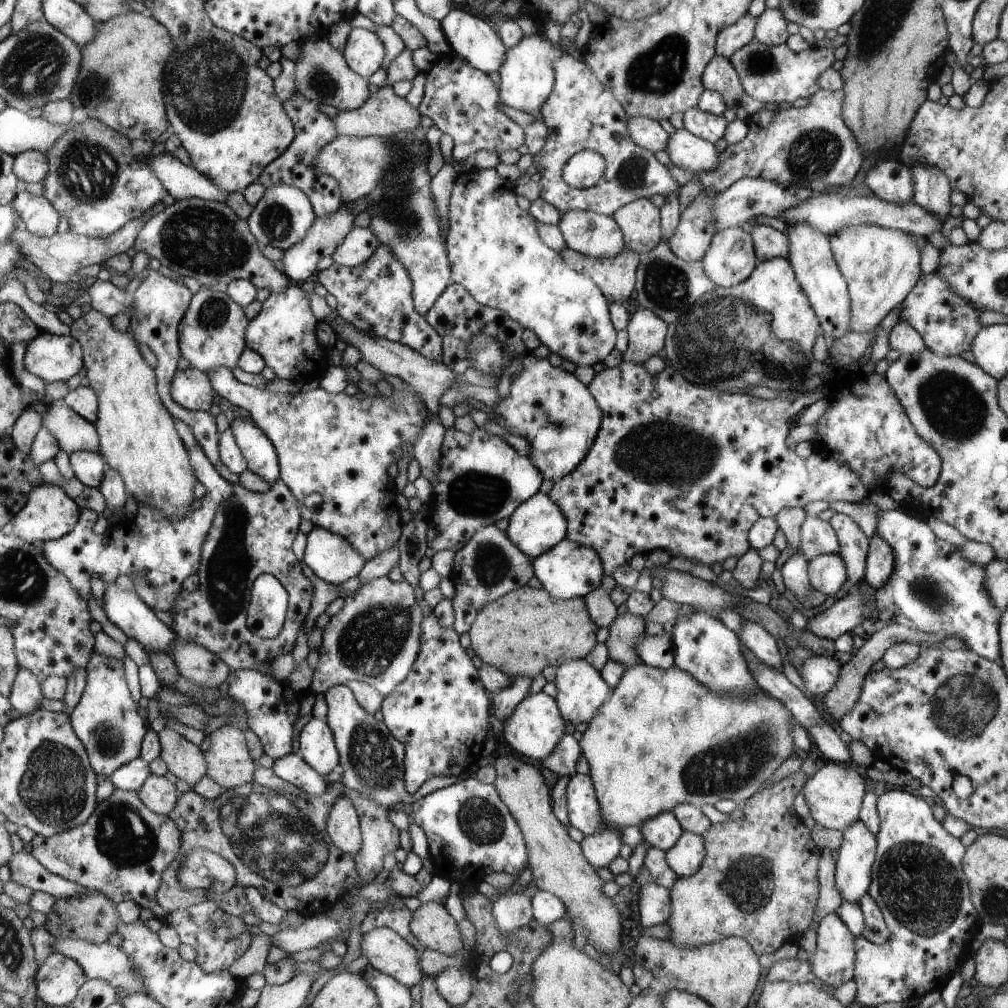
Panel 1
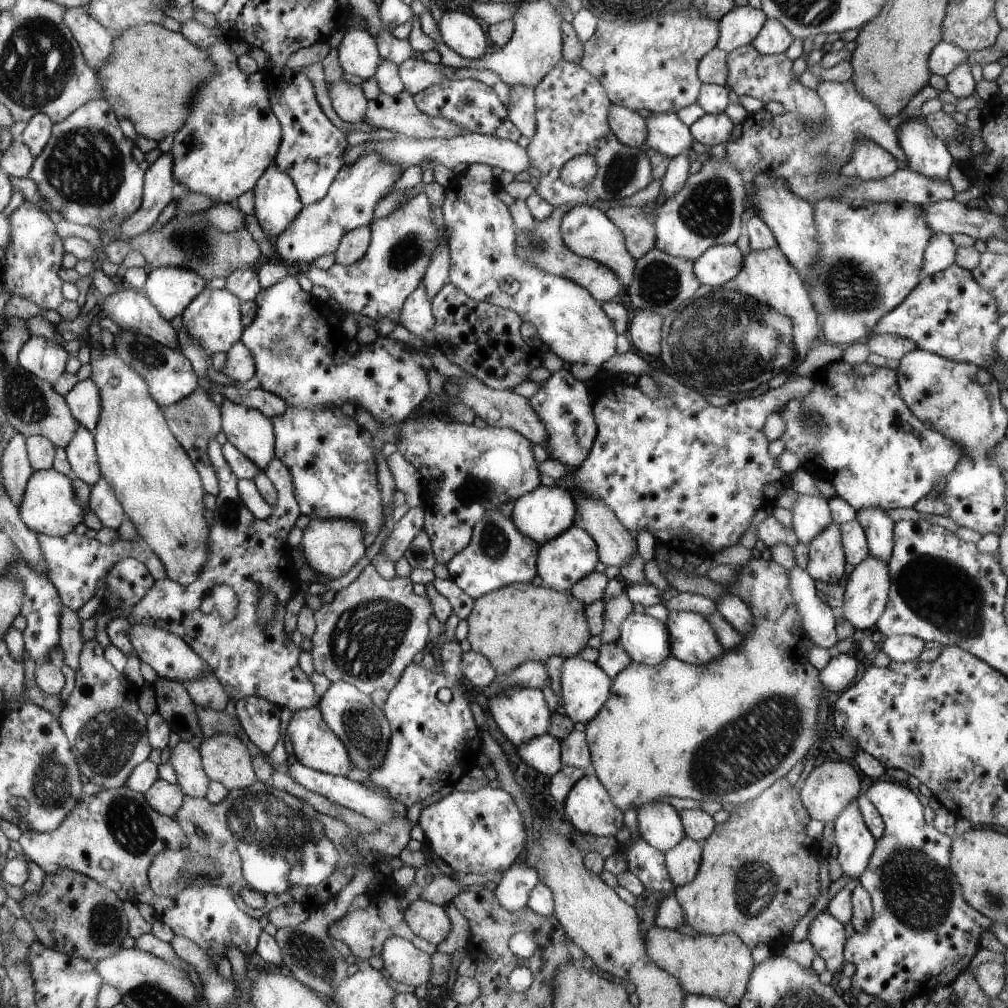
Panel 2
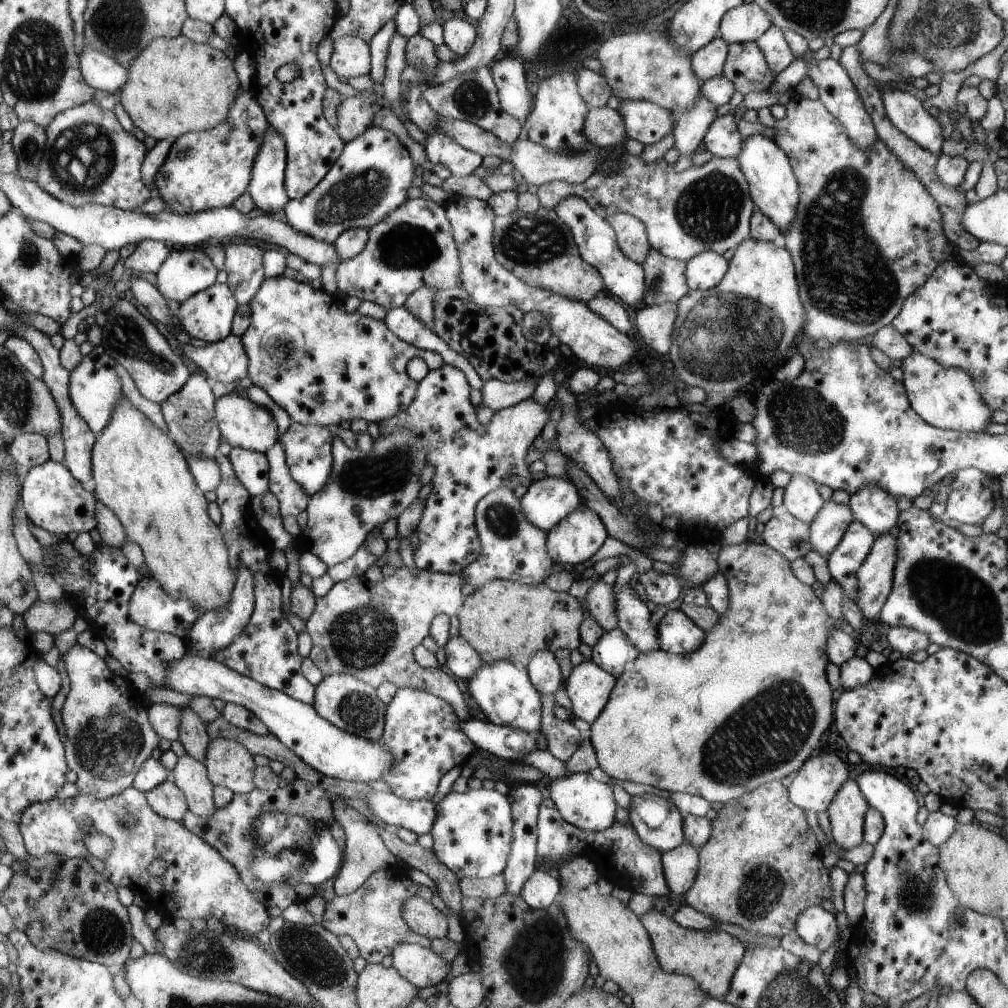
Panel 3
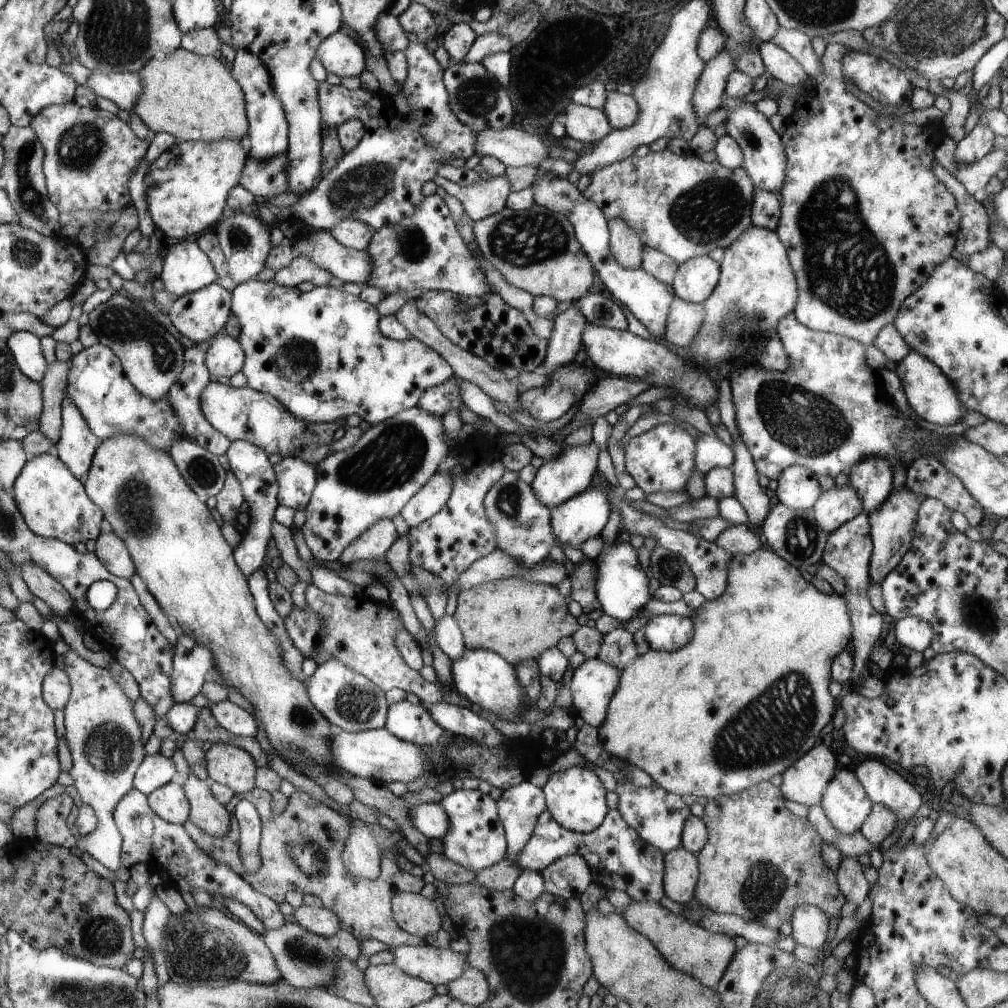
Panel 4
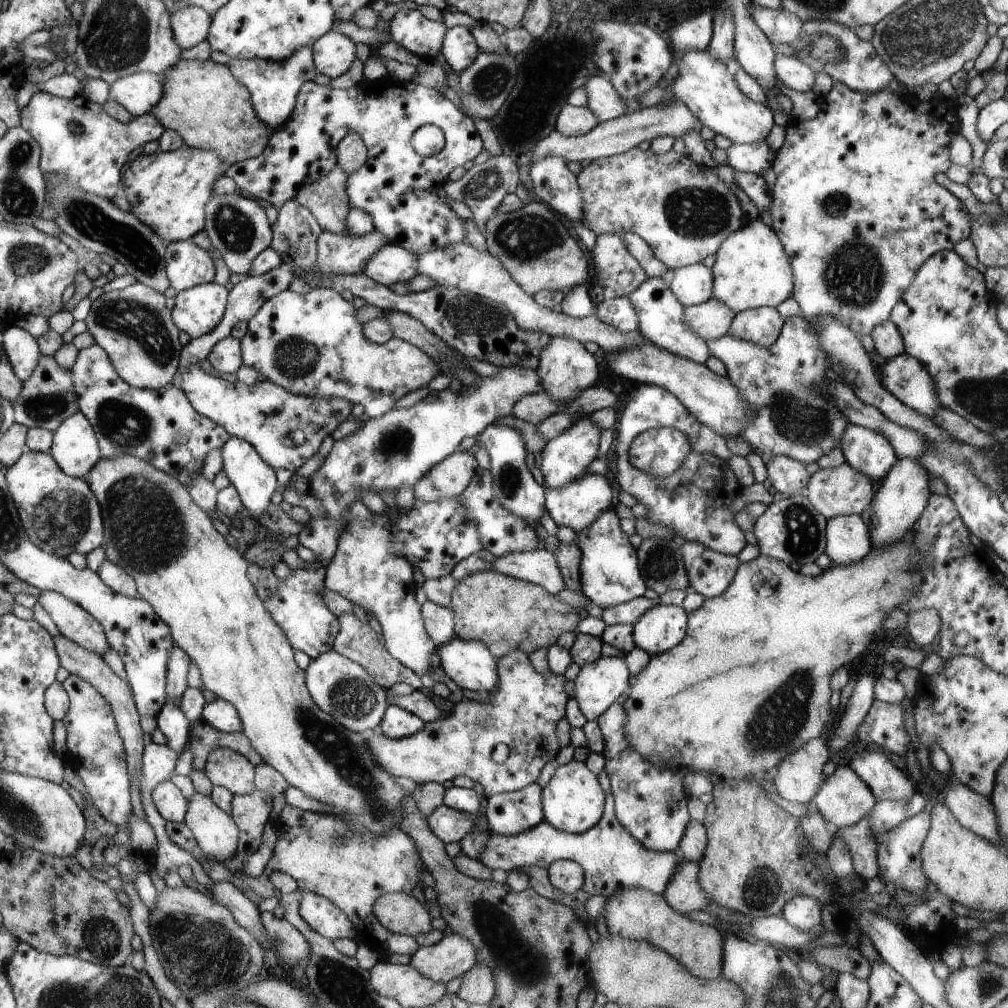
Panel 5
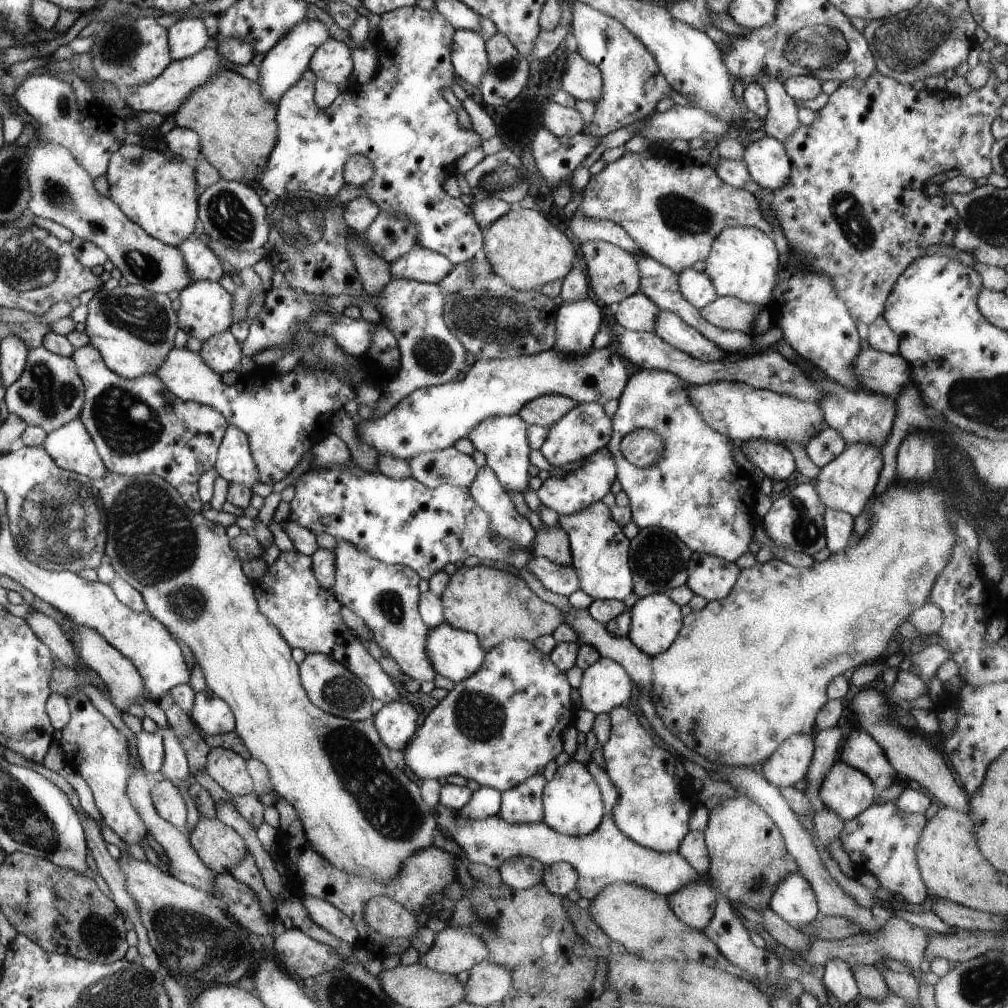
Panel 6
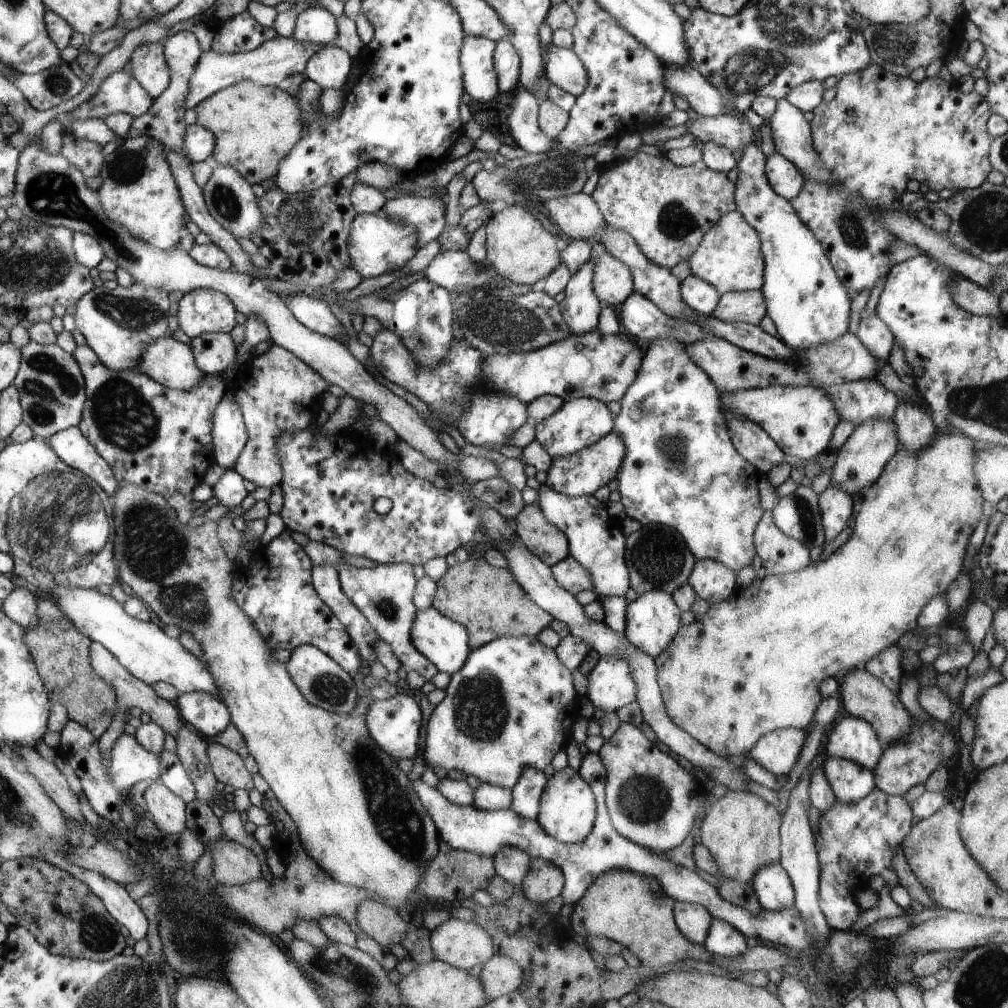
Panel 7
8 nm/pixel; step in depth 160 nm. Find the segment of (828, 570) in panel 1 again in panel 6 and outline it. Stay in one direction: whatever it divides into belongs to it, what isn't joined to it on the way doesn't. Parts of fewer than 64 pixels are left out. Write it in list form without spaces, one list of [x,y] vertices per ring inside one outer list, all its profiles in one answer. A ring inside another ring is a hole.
[[[849,444],[844,452],[834,458],[832,462],[826,464],[824,468],[820,468],[818,476],[816,476],[816,493],[820,502],[826,508],[838,510],[838,512],[846,512],[853,518],[857,518],[870,502],[873,497],[876,484],[880,477],[880,470],[883,468],[883,458],[876,446],[872,444]]]

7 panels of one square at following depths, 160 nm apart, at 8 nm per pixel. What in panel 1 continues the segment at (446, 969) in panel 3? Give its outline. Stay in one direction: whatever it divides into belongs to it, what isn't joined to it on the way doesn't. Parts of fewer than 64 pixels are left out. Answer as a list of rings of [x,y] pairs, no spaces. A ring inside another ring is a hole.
[[[376,927],[362,936],[361,954],[376,970],[409,988],[423,980],[420,952],[403,935],[388,927]]]

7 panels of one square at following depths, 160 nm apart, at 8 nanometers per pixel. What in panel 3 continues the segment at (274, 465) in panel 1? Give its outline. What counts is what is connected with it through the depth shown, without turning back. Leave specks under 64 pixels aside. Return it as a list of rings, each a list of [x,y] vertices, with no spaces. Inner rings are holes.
[[[232,392],[220,397],[215,402],[215,419],[223,440],[226,440],[232,447],[265,453],[278,441],[276,420],[270,410],[252,402],[243,393],[239,395]]]

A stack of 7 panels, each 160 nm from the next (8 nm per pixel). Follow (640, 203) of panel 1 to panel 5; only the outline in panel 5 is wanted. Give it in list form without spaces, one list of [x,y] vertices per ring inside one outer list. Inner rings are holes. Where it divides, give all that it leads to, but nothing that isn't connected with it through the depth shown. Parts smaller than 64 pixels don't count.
[[[621,233],[597,236],[592,261],[596,264],[598,285],[615,297],[626,297],[647,279],[647,272],[639,260],[628,251]]]

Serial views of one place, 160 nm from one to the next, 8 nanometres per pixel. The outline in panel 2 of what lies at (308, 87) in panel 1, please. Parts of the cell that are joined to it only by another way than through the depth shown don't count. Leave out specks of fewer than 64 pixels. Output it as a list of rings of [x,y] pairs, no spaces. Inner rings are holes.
[[[342,78],[328,85],[328,94],[336,114],[346,122],[364,122],[368,100],[364,97],[362,87],[347,84]]]

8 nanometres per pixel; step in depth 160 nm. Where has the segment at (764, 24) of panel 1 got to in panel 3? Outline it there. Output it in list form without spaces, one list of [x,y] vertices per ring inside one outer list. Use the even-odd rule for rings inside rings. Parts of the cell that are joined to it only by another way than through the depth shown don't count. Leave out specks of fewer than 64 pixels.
[[[772,25],[760,38],[757,38],[755,43],[763,52],[769,69],[775,75],[788,68],[796,59],[784,39],[783,32],[775,25]]]

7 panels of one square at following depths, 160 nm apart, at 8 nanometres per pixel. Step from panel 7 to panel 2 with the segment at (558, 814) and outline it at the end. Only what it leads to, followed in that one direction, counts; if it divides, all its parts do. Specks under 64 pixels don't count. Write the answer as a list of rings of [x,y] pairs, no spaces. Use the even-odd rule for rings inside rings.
[[[585,774],[574,783],[563,800],[561,809],[568,816],[568,820],[573,824],[575,830],[579,830],[582,834],[615,836],[618,830],[625,825],[623,811],[616,806],[610,791],[595,774]]]

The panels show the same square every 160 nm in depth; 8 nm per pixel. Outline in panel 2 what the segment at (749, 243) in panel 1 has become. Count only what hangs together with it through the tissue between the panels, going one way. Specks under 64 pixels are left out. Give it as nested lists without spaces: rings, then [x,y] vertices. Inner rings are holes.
[[[736,244],[718,245],[697,258],[693,272],[700,284],[723,287],[740,272],[744,260],[745,256]]]

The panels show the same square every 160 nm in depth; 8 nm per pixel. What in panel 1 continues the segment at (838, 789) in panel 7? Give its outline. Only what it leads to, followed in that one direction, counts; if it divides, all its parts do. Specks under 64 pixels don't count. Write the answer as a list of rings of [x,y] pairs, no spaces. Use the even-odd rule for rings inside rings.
[[[860,820],[843,832],[843,841],[835,861],[835,885],[842,900],[857,903],[869,889],[872,880],[872,865],[876,860],[876,835]]]

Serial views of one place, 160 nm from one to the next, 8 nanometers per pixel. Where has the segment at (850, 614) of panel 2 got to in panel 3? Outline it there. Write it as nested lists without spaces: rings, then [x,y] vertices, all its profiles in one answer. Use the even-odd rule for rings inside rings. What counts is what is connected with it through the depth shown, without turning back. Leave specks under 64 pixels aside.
[[[896,532],[875,537],[868,556],[858,567],[857,607],[868,622],[875,620],[892,592],[894,567],[897,561]]]

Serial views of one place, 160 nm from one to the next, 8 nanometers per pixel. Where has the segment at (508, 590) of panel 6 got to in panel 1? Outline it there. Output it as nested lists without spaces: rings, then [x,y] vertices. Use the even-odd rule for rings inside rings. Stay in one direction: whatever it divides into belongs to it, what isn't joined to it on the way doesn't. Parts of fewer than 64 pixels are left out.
[[[526,585],[491,602],[480,611],[469,633],[470,651],[479,656],[483,664],[497,668],[502,674],[507,674],[509,677],[526,675],[533,679],[538,677],[546,666],[557,667],[564,660],[585,659],[597,643],[598,629],[598,624],[592,620],[587,606],[584,606],[583,598],[557,599],[543,588],[535,589]]]

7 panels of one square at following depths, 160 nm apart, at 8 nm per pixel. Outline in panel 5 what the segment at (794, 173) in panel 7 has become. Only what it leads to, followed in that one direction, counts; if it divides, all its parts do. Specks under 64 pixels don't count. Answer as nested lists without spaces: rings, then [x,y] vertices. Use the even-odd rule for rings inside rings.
[[[767,142],[760,144],[735,143],[726,148],[727,165],[734,171],[748,172],[753,174],[764,174],[766,170],[772,168],[772,162],[776,158],[776,151]]]

